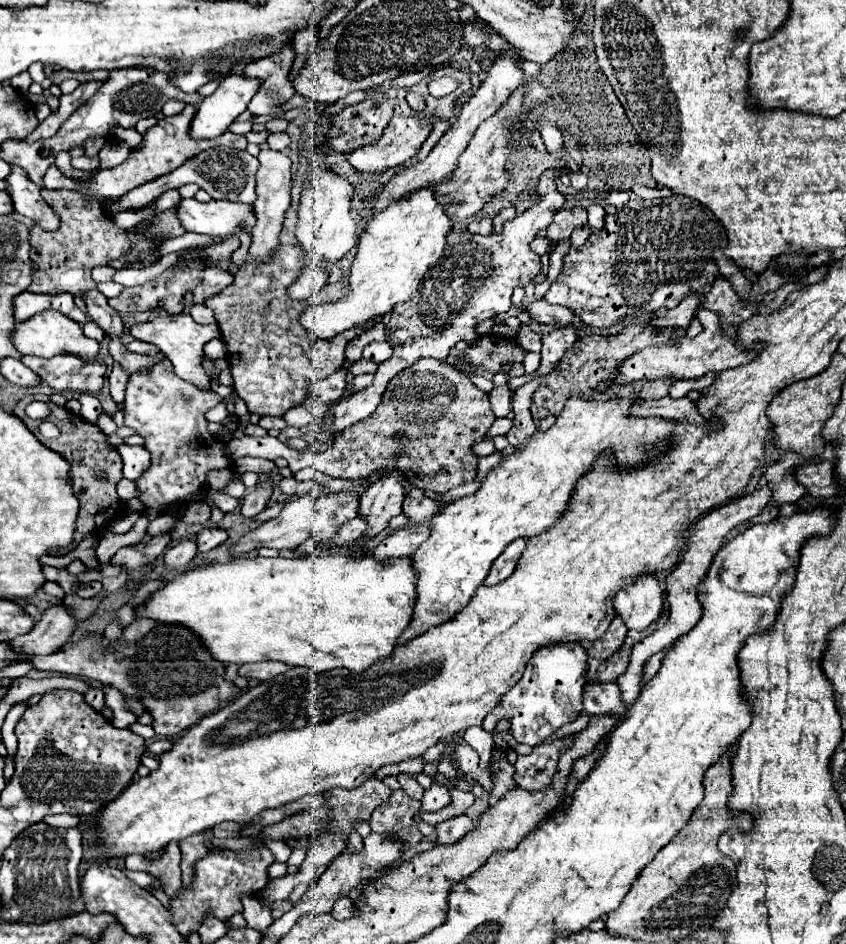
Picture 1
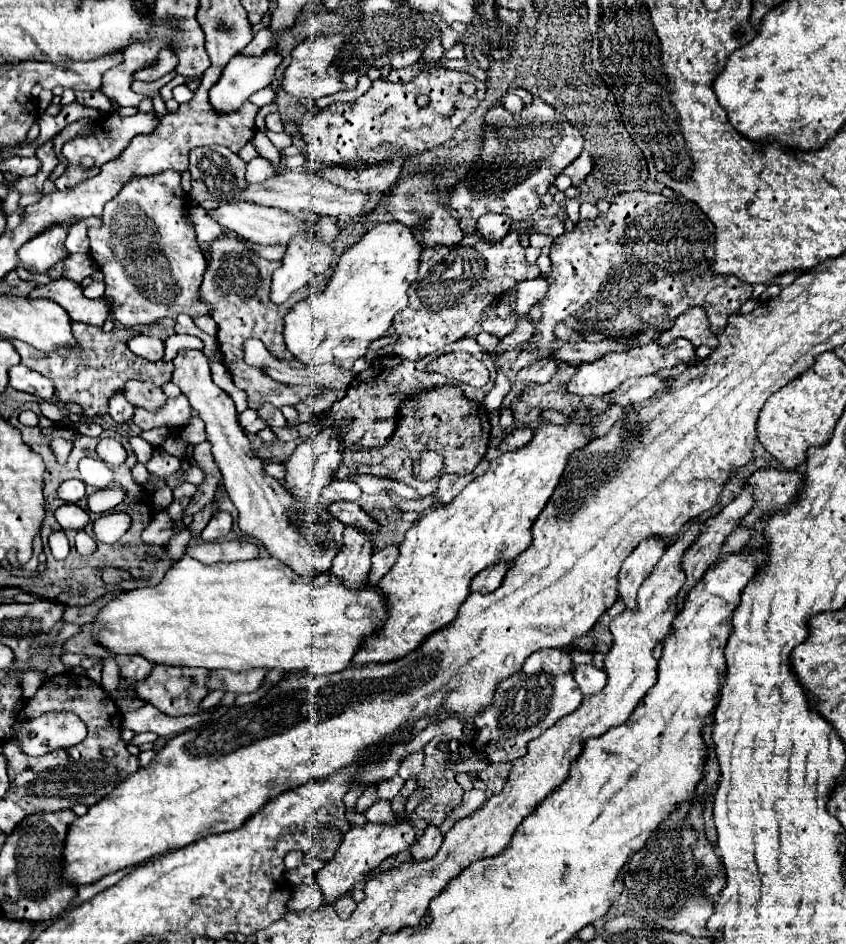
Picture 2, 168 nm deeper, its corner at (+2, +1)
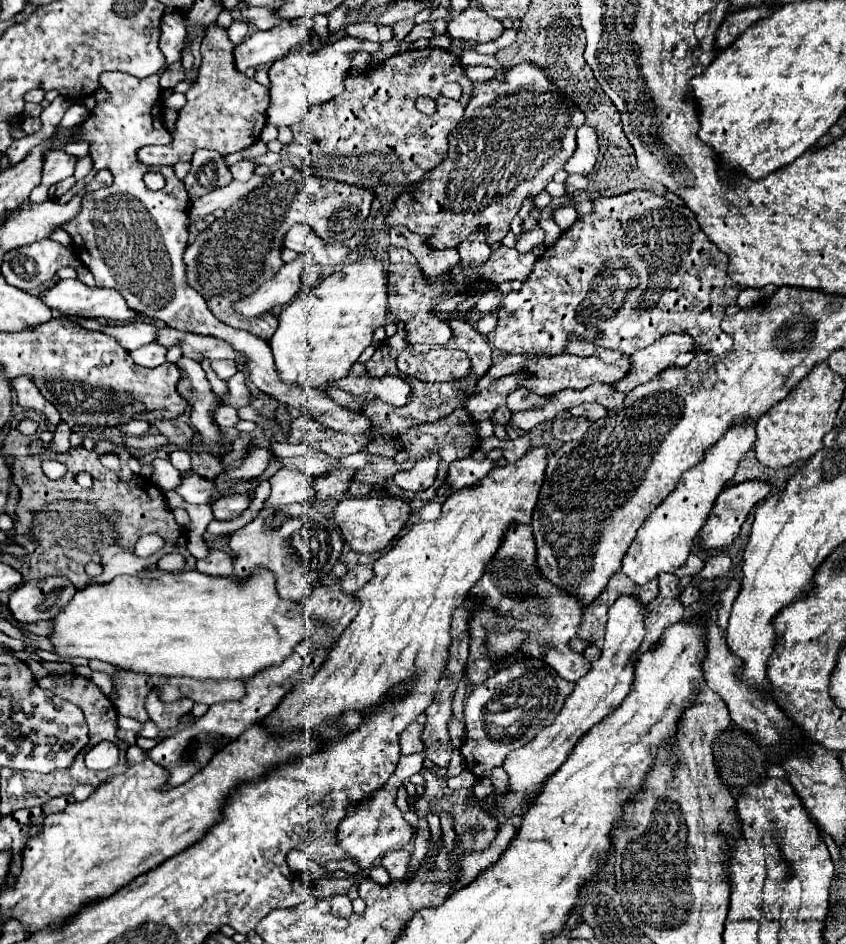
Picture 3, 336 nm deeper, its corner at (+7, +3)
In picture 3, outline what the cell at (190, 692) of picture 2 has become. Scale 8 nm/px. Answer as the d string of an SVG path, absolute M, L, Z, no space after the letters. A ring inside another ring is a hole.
M156 688L150 690L148 698L146 698L146 710L150 720L156 722L156 726L160 730L170 730L174 728L178 722L178 718L186 712L190 712L194 706L192 700L184 698L180 702L160 702L160 694L156 694Z

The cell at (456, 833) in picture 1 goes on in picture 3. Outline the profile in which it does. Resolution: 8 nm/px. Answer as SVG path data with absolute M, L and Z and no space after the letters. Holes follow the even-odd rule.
M392 850L382 858L382 866L390 872L392 880L400 880L408 872L408 862L410 862L410 852L408 850Z

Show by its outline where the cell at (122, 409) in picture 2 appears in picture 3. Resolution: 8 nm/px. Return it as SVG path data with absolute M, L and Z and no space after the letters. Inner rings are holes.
M130 420L128 424L120 424L118 426L122 432L128 432L128 434L146 434L148 432L148 428L150 428L150 424L148 422L134 422L134 420Z

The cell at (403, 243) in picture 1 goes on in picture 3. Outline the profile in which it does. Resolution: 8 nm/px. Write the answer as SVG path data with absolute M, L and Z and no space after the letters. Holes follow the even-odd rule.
M372 250L354 264L326 276L316 288L300 292L280 314L278 330L270 340L278 376L306 388L322 388L324 382L344 378L358 356L370 346L374 330L386 326L388 276L384 262Z

